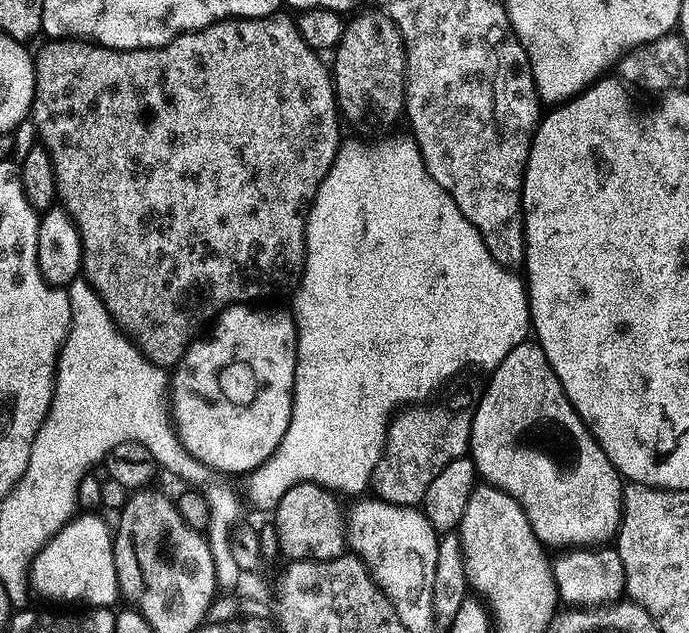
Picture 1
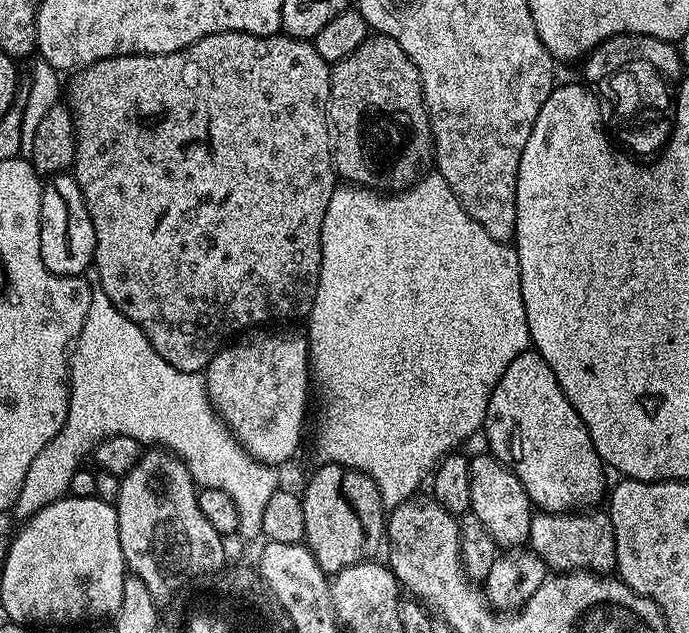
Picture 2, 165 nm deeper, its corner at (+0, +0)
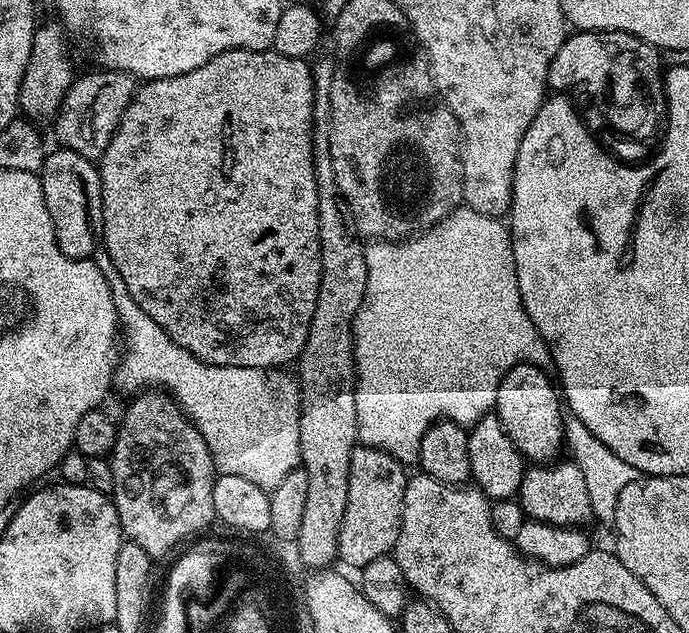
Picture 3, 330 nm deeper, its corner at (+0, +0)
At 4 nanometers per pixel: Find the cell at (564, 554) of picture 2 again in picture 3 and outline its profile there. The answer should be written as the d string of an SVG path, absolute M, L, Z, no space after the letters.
M560 458L555 462L536 462L525 467L518 499L525 517L530 520L575 528L584 526L587 520L593 519L585 475L571 458Z

